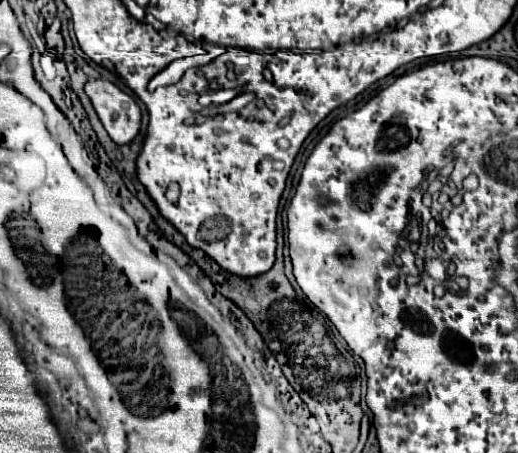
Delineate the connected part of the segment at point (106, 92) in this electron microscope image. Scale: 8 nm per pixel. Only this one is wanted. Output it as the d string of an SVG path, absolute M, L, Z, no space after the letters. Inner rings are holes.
M90 79L86 83L90 97L104 129L116 145L128 145L140 133L142 115L136 101L120 91L108 79Z

